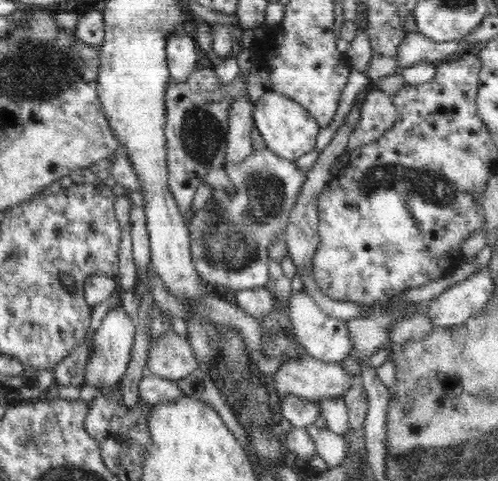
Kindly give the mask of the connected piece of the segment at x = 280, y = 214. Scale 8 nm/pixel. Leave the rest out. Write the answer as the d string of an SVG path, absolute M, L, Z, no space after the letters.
M268 148L253 150L240 164L232 164L225 170L237 189L237 196L230 198L227 211L219 213L212 203L207 202L191 220L188 229L193 265L206 284L223 284L232 291L265 286L269 277L269 246L284 234L293 204L304 186L306 173L296 167L294 161L280 158Z

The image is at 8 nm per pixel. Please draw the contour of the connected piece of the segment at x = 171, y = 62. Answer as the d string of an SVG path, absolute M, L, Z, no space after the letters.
M178 31L169 34L166 42L166 59L172 82L186 82L201 58L197 42L190 36Z

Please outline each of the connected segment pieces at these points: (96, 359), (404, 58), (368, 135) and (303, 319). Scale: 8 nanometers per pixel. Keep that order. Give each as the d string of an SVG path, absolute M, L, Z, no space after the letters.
M122 305L111 309L102 318L102 324L93 335L93 355L89 356L85 370L84 384L96 388L114 386L124 376L131 359L135 341L135 322Z
M407 33L404 42L398 48L396 64L398 69L409 68L420 63L440 63L442 61L454 60L462 54L474 53L482 43L470 45L468 43L436 42L422 33Z
M370 90L363 98L361 118L356 129L350 132L348 153L359 146L378 140L383 133L395 125L397 109L393 106L393 97L382 90Z
M304 288L300 291L292 290L283 312L288 315L292 328L294 328L293 334L300 340L301 346L306 349L308 355L320 361L332 363L340 363L352 356L354 341L352 341L347 322L336 320L323 312Z

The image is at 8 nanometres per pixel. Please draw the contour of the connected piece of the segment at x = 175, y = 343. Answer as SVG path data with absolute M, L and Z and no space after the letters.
M173 330L165 336L160 336L149 347L149 359L145 370L154 376L176 382L186 378L197 368L200 366L196 362L189 341Z

